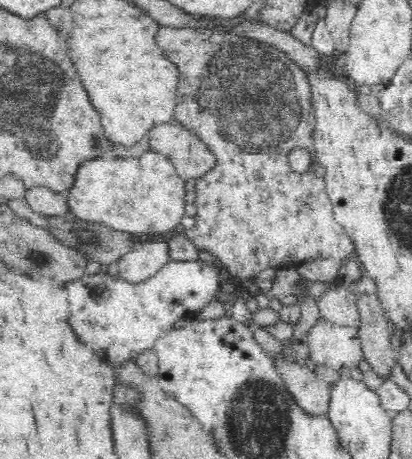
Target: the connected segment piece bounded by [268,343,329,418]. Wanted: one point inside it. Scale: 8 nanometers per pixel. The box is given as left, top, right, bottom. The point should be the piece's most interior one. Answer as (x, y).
(308, 392)

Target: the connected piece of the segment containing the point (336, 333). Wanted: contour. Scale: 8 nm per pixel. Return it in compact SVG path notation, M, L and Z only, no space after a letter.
M319 317L318 322L307 332L309 356L320 365L327 365L334 371L346 373L353 367L360 367L363 350L358 335L362 334L359 327L344 326Z

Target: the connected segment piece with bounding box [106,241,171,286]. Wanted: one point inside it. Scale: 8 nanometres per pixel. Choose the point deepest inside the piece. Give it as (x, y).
(133, 267)

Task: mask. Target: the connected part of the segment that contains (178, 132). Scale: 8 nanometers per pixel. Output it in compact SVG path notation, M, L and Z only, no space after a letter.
M172 118L172 120L167 121L166 124L152 126L147 134L149 137L149 150L163 154L173 161L178 175L185 181L189 179L197 180L213 168L214 155L206 146L206 143L203 143L192 131L182 126L176 118Z

